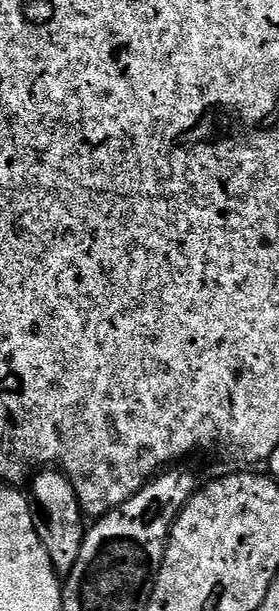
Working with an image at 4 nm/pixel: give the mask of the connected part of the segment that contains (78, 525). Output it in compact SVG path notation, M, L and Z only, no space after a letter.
M43 469L30 480L29 498L35 513L35 532L41 537L41 545L49 553L56 571L65 577L77 565L77 557L81 557L83 538L87 536L85 516L77 493L67 476L58 469Z

